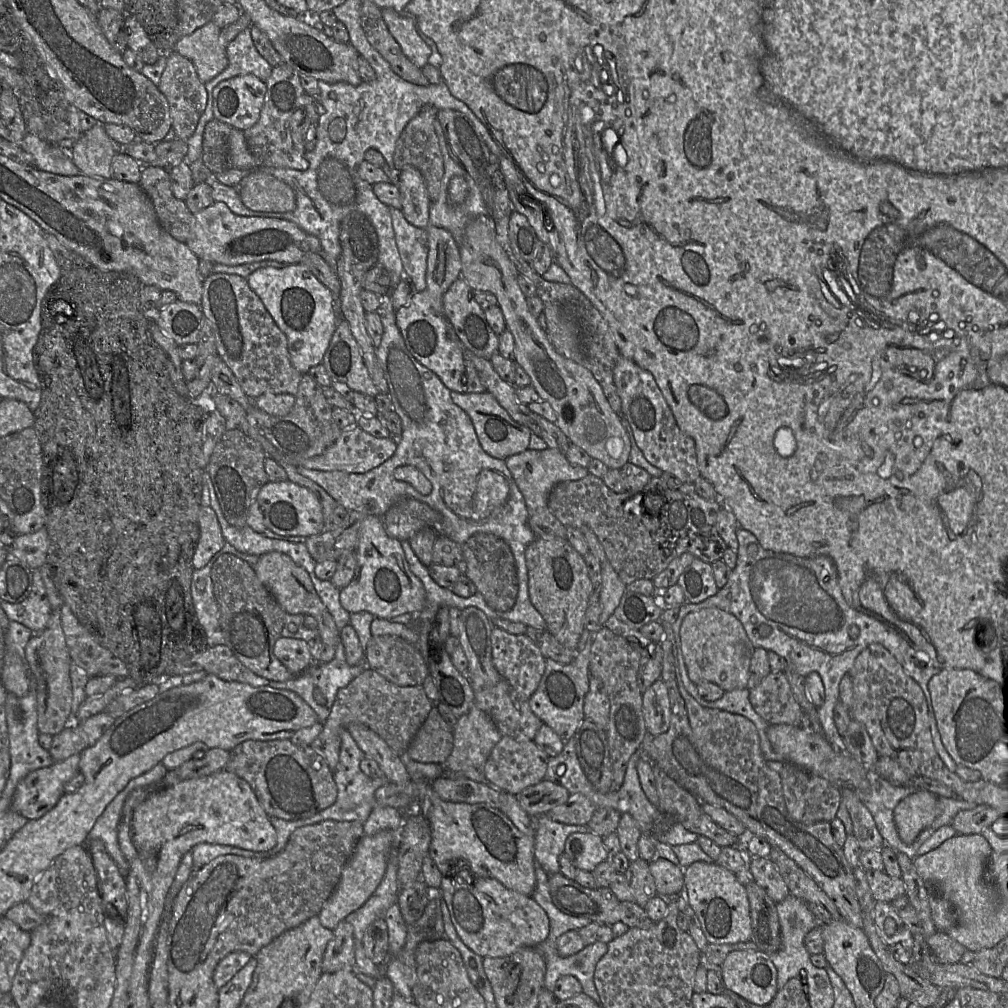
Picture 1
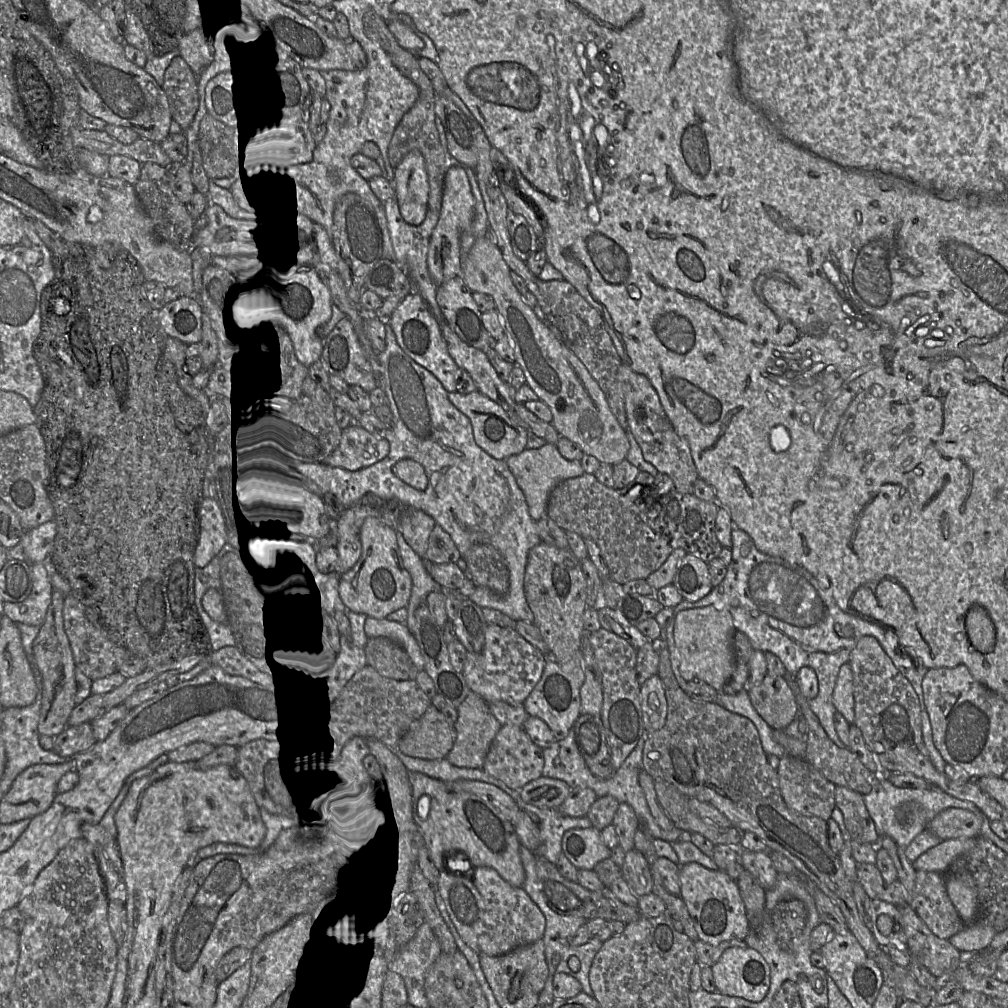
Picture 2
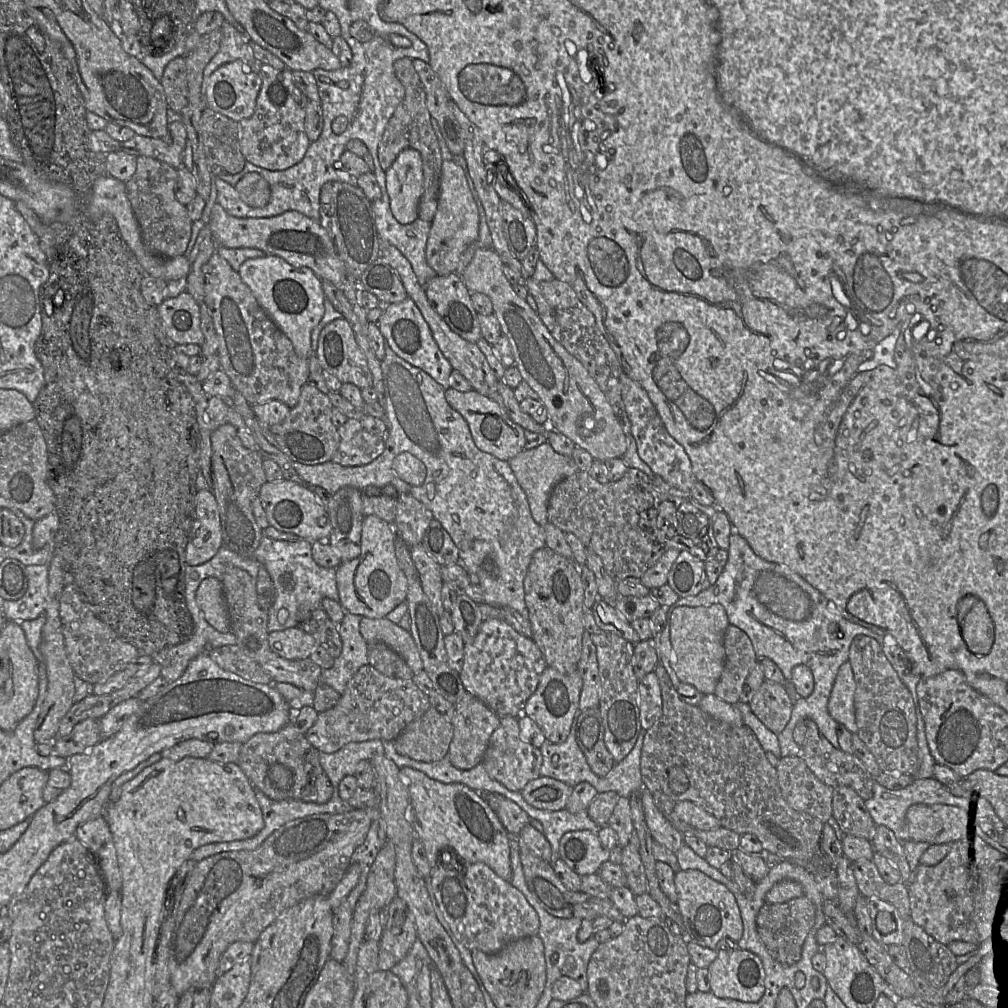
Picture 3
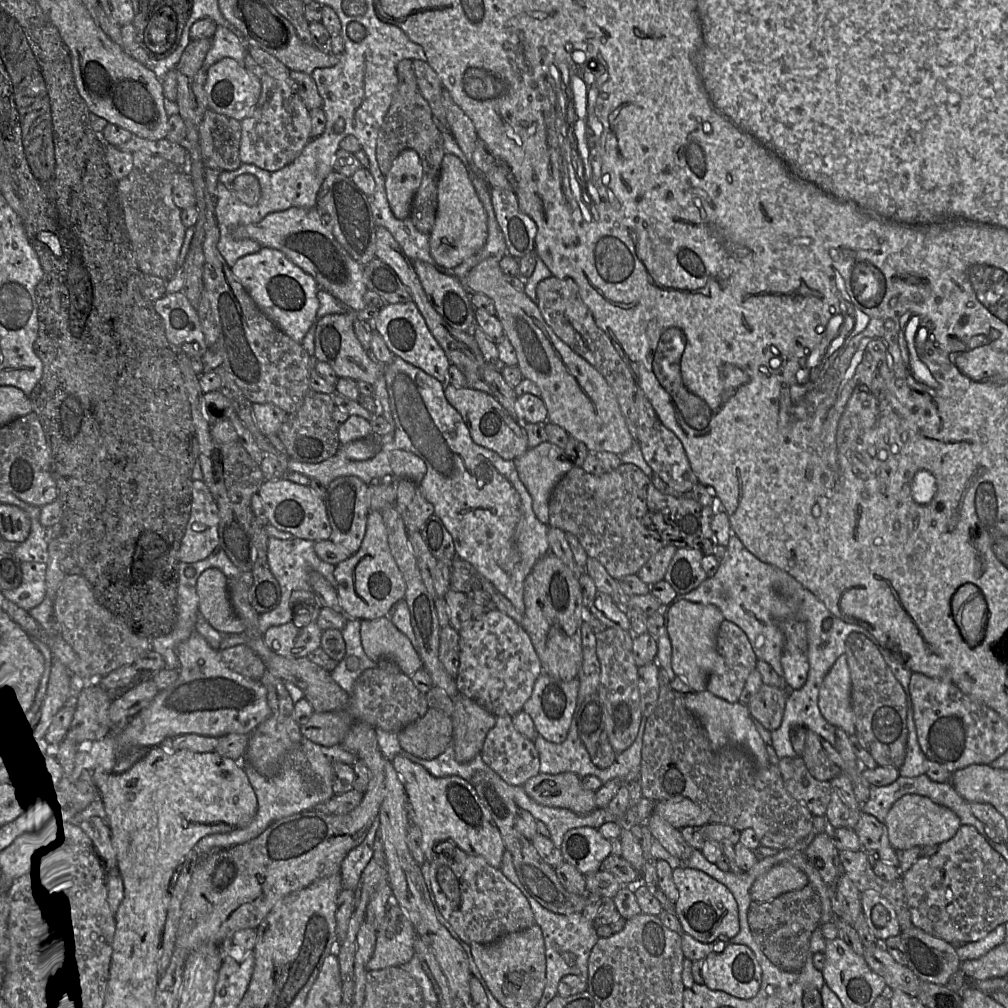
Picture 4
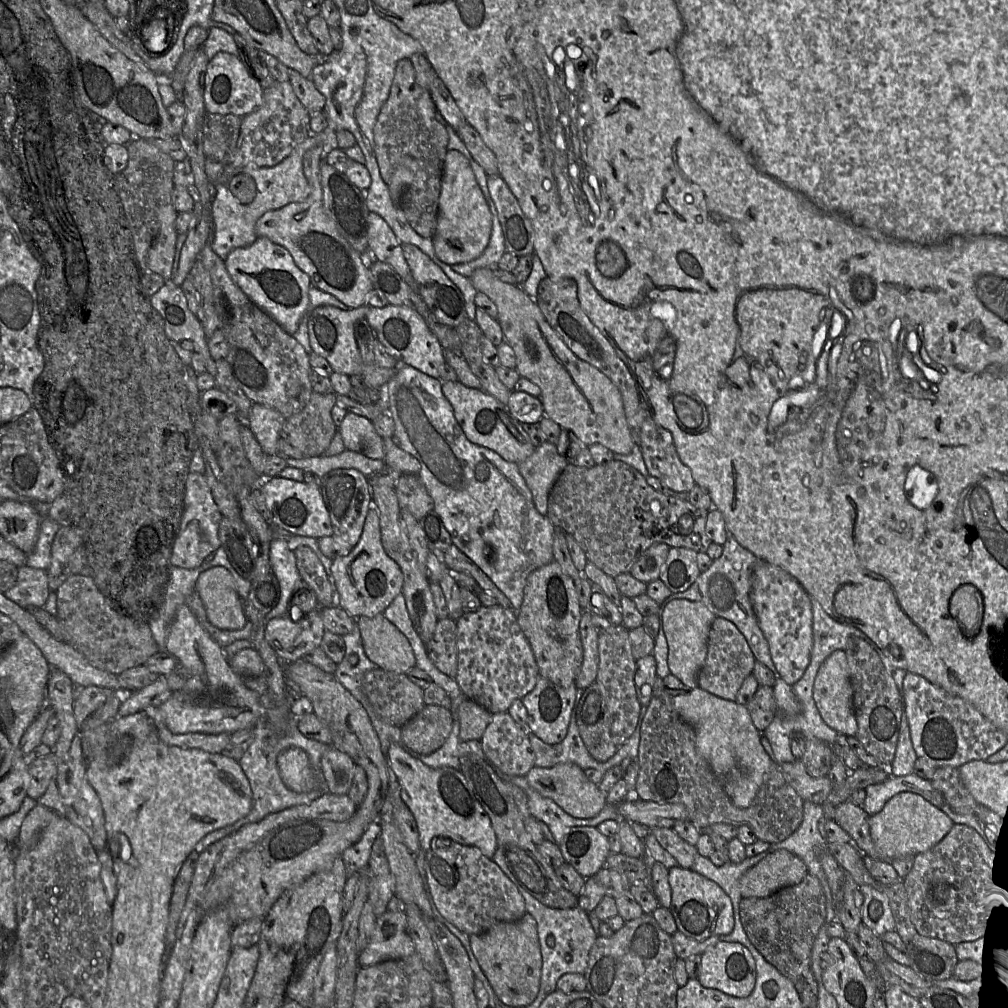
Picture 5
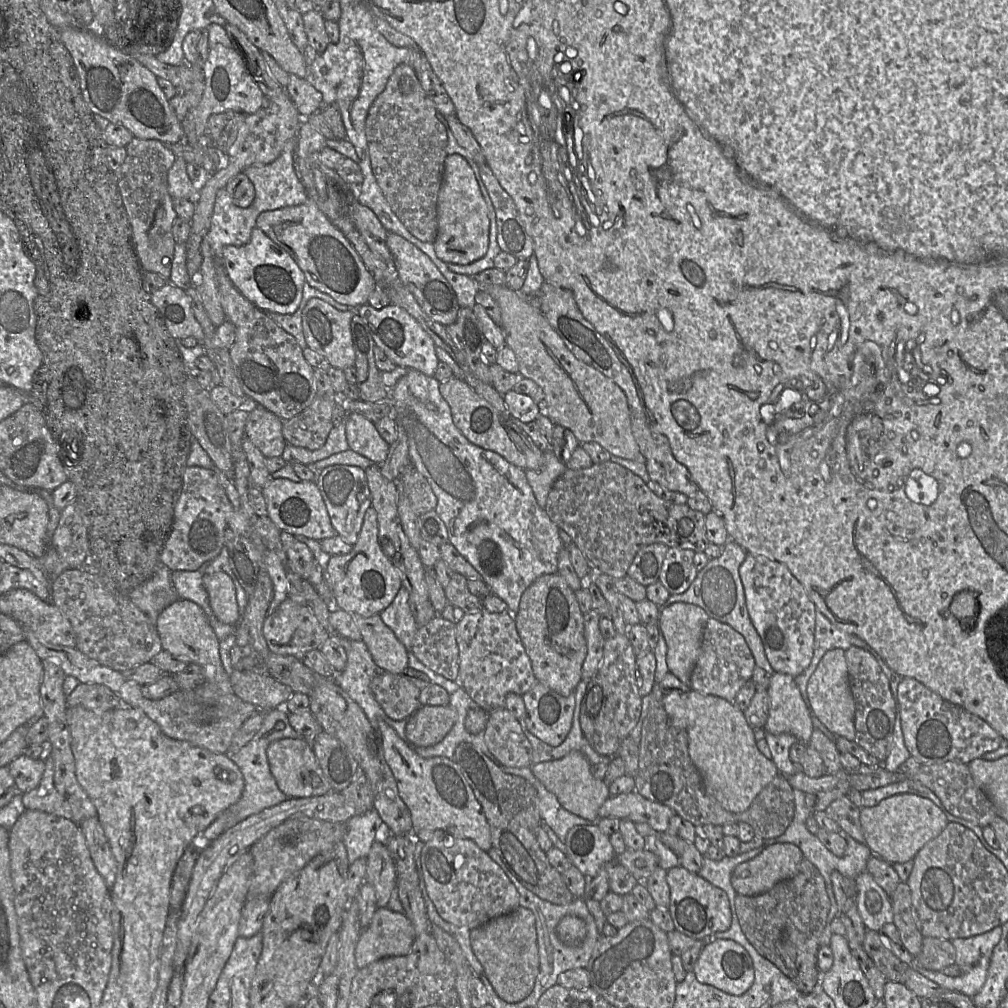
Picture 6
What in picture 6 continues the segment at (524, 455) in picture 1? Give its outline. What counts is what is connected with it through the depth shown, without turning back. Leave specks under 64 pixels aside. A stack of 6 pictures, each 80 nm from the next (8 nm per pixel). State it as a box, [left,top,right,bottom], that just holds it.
[525,448,565,508]

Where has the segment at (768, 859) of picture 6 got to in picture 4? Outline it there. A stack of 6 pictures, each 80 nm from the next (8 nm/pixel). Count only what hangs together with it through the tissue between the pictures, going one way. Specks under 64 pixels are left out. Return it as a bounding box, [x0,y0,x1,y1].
[750,863,809,902]

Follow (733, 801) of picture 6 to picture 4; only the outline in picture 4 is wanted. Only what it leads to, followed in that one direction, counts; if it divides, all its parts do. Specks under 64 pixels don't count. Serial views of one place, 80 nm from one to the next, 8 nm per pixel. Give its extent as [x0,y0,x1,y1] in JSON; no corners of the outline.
[682,690,770,769]

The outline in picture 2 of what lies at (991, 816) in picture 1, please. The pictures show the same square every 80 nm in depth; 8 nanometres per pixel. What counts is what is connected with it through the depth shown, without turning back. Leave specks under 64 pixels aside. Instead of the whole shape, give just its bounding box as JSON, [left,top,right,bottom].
[927,808,983,840]

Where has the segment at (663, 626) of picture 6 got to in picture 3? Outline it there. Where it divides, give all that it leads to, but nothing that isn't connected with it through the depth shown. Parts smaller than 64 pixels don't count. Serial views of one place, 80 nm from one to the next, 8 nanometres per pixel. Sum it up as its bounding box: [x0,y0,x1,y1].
[666,604,729,694]

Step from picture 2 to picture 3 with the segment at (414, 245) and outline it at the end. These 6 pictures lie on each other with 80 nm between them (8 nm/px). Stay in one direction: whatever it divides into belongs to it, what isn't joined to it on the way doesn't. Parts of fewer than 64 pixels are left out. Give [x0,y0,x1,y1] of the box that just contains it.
[372,183,437,288]

